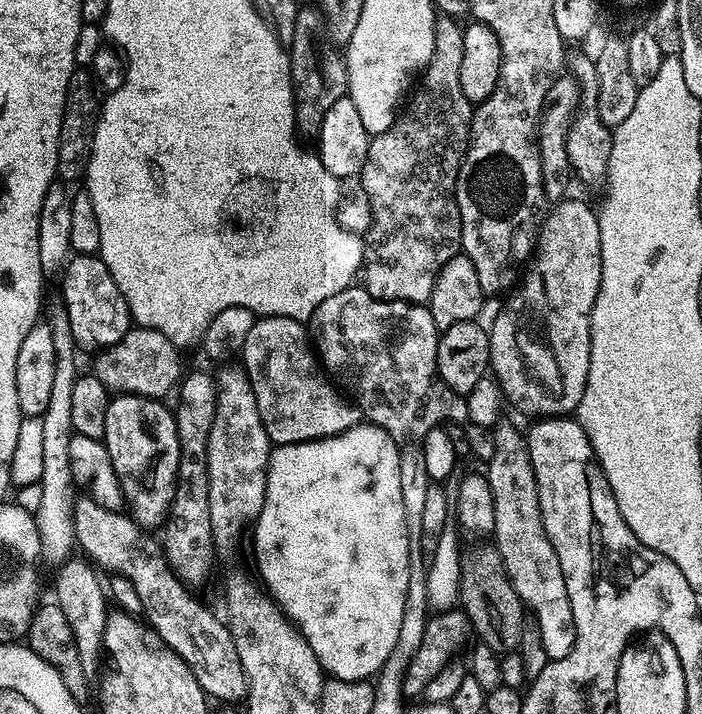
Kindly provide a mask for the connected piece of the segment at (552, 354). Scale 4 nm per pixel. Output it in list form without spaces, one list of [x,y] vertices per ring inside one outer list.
[[[572,199],[557,200],[551,205],[540,225],[534,259],[500,313],[493,318],[488,333],[490,370],[504,391],[505,401],[520,412],[533,412],[536,418],[575,413],[582,404],[590,370],[592,311],[602,282],[600,221],[586,201]]]

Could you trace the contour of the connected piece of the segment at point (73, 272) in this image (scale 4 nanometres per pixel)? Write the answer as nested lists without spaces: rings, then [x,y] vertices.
[[[73,255],[63,269],[63,276],[64,304],[62,304],[62,311],[68,316],[70,330],[77,345],[81,349],[103,350],[119,342],[127,334],[133,318],[128,312],[126,298],[122,298],[122,290],[118,290],[110,270],[106,270],[99,255]]]

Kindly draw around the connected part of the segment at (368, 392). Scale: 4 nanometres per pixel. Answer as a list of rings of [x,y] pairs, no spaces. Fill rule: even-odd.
[[[353,286],[333,294],[314,310],[310,321],[310,339],[327,375],[351,399],[371,423],[378,425],[401,446],[423,441],[430,430],[449,422],[468,420],[468,402],[442,382],[436,365],[438,329],[432,312],[423,304],[407,304],[401,300],[379,300],[363,286]]]

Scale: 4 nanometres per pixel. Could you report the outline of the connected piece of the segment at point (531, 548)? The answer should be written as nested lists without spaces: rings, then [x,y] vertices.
[[[507,422],[495,425],[492,434],[493,452],[486,475],[490,494],[494,494],[494,546],[502,558],[508,581],[514,586],[531,619],[532,616],[536,619],[534,628],[542,638],[548,660],[566,658],[576,637],[574,610],[570,610],[570,594],[566,594],[566,578],[562,578],[558,554],[554,554],[554,546],[550,546],[550,538],[542,522],[538,482],[534,478],[528,442],[523,431],[519,432]]]

